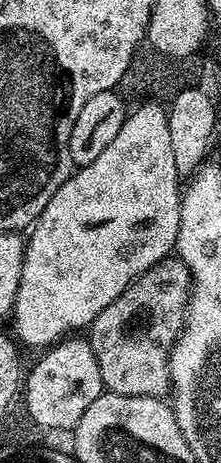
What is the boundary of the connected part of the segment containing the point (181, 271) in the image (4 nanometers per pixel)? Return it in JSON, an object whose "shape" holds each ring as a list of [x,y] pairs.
{"shape":[[[179,256],[163,258],[154,268],[146,268],[98,316],[90,327],[90,341],[102,372],[102,384],[109,394],[164,398],[172,381],[168,361],[174,344],[184,331],[192,277]]]}

